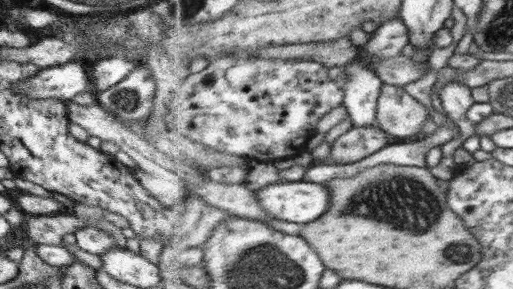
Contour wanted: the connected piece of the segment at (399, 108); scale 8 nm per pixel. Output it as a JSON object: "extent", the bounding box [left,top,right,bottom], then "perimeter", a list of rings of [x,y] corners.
{"extent":[377,83,427,138],"perimeter":[[[384,83],[378,98],[377,118],[379,126],[393,137],[407,138],[423,130],[427,118],[427,108],[412,98],[403,86]]]}

